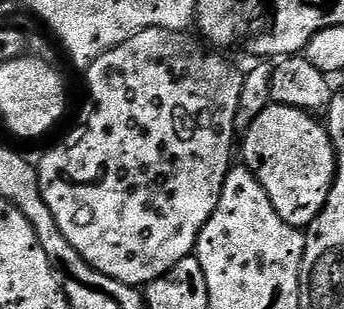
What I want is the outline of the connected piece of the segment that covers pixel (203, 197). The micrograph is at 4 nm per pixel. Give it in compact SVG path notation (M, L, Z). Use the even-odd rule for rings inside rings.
M144 28L136 32L127 42L107 50L84 73L89 83L89 117L62 144L57 144L36 165L39 186L43 190L43 202L47 202L51 214L55 214L55 222L59 222L59 230L63 230L63 238L79 250L79 254L99 274L107 274L107 278L115 278L115 282L123 282L127 286L140 289L167 274L183 258L194 255L197 239L211 214L215 214L215 206L219 206L219 194L223 190L223 182L227 178L233 160L233 136L238 135L235 126L235 110L239 110L239 93L243 91L243 72L229 60L220 56L216 47L210 46L200 35L192 31L176 32L166 28Z

